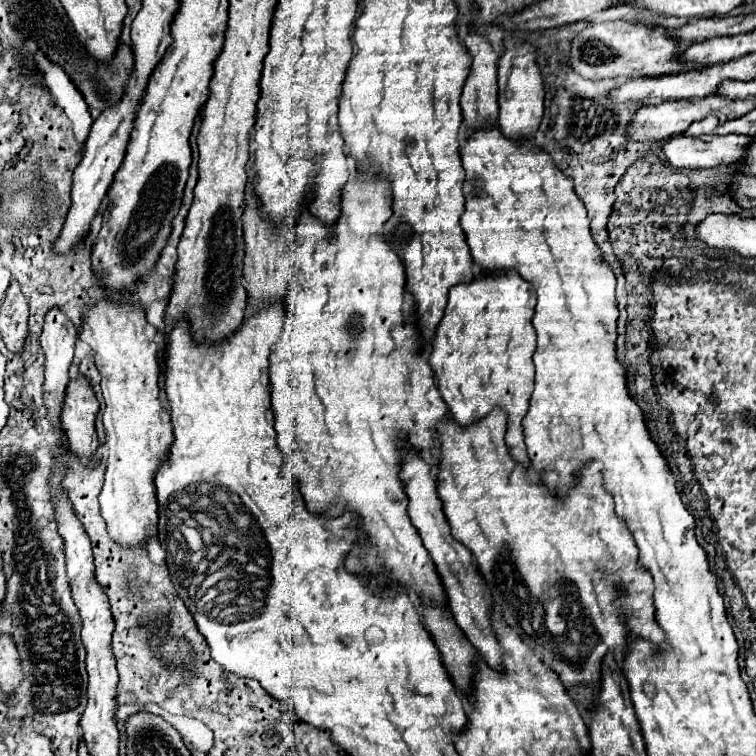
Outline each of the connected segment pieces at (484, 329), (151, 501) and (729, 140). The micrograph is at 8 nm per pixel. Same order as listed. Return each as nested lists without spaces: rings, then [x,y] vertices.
[[[515,272],[483,274],[467,286],[453,286],[449,292],[445,314],[435,330],[435,340],[431,344],[429,354],[429,366],[435,374],[437,388],[449,408],[451,418],[461,426],[469,426],[495,408],[503,410],[507,414],[505,444],[509,448],[511,458],[523,466],[531,464],[523,444],[521,418],[525,416],[525,408],[529,406],[529,392],[533,392],[533,352],[537,346],[535,328],[531,324],[533,312],[535,292],[531,284],[521,280],[521,276],[517,276]]]
[[[101,302],[85,310],[85,322],[79,336],[95,350],[95,366],[101,374],[101,390],[107,404],[103,424],[109,464],[103,492],[99,494],[101,516],[107,522],[109,536],[117,544],[133,550],[157,538],[159,504],[155,474],[165,464],[173,444],[173,430],[167,424],[169,412],[165,408],[165,394],[159,382],[155,334],[157,330],[145,320],[145,312],[137,306]]]
[[[671,136],[663,142],[663,154],[673,168],[717,168],[741,158],[751,136]]]

